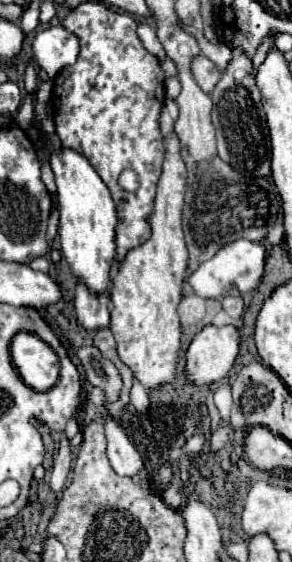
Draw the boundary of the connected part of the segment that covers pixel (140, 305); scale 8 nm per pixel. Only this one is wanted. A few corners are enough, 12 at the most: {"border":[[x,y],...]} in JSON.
{"border":[[160,116],[166,158],[152,236],[110,290],[118,356],[146,390],[172,384],[188,252],[186,168]]}

